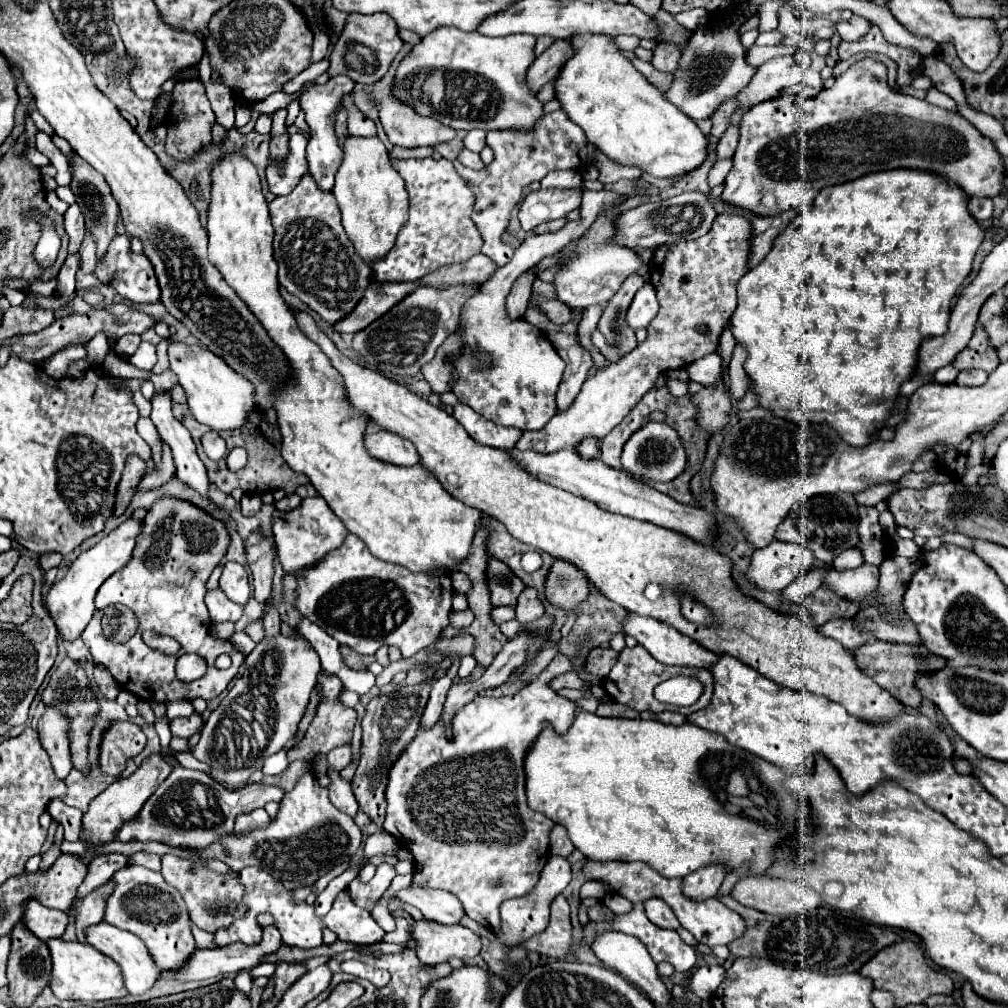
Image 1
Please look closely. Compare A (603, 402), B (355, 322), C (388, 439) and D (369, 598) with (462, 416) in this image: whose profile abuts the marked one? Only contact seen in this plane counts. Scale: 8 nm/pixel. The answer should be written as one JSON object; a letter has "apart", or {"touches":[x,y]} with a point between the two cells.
{"A":{"touches":[518,439]},"B":"apart","C":"apart","D":"apart"}

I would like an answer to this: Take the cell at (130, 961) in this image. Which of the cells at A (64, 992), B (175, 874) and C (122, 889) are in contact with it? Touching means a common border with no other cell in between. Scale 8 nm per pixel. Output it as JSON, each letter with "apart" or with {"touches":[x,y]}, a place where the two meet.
{"A":{"touches":[113,960]},"B":"apart","C":{"touches":[138,937]}}

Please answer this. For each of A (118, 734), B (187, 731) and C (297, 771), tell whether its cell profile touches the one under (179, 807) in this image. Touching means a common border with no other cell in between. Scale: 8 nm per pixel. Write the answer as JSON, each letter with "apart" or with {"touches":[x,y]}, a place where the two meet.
{"A":"apart","B":"apart","C":{"touches":[273,785]}}

